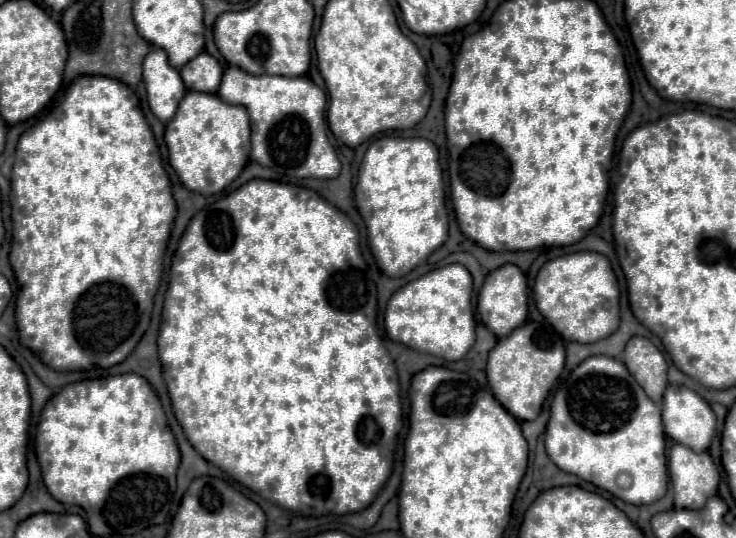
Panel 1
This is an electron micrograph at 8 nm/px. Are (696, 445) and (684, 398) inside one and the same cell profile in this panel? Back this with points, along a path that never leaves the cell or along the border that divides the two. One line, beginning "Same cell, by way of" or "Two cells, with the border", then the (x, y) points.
Same cell, by way of (699, 441)

